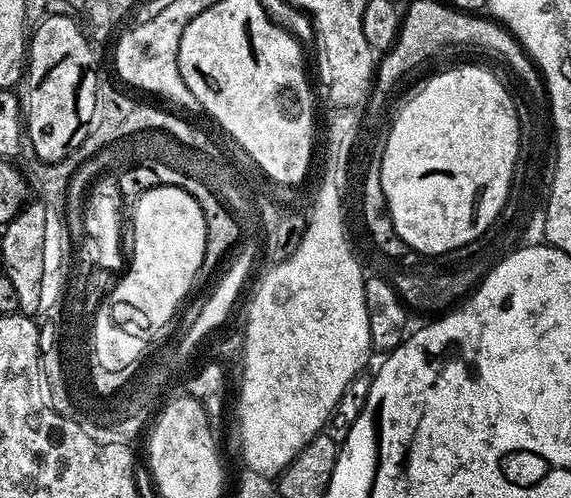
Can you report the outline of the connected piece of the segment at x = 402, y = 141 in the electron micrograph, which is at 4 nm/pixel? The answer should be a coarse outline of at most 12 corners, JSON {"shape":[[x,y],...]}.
{"shape":[[481,66],[435,75],[392,119],[383,196],[410,251],[502,217],[513,94]]}

